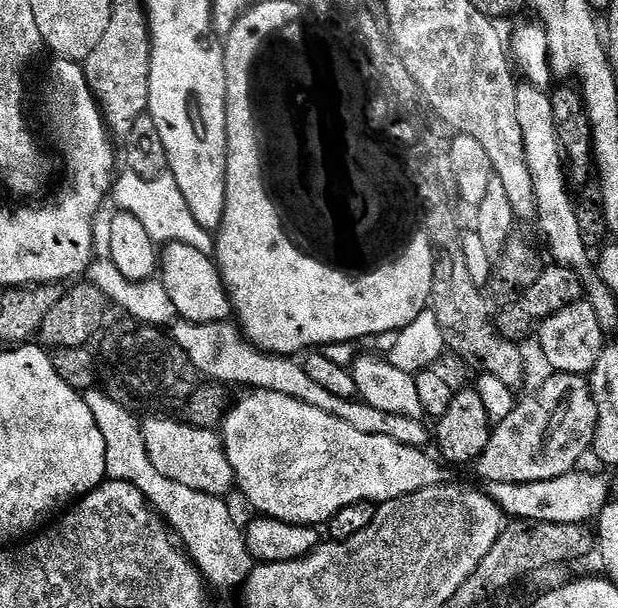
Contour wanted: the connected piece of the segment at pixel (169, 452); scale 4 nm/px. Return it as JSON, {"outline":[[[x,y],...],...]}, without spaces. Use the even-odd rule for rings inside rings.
{"outline":[[[151,417],[142,422],[143,443],[147,455],[155,469],[171,481],[177,481],[187,489],[203,492],[206,495],[223,497],[236,484],[235,471],[232,468],[225,448],[210,428],[197,428],[185,421],[173,421]]]}

